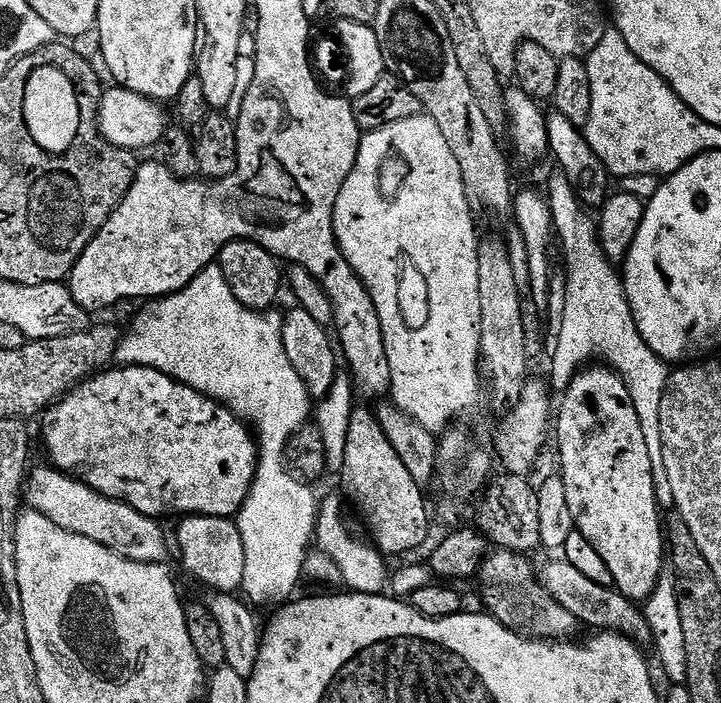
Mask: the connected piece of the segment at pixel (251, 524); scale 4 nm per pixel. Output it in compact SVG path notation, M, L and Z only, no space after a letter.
M219 263L202 270L202 274L198 274L198 278L194 278L182 291L145 303L141 308L144 309L137 314L132 329L123 333L120 345L116 348L115 363L158 370L176 383L198 390L209 400L217 400L254 429L258 441L256 477L238 513L242 546L246 546L246 574L242 592L253 605L279 605L293 595L291 592L302 581L304 564L308 561L310 551L308 543L313 543L318 519L313 489L297 480L284 461L290 438L301 426L309 423L314 412L314 401L308 395L302 378L298 378L294 366L290 366L290 358L286 358L286 346L282 346L284 317L276 310L255 312L242 306L242 302L234 298L234 290L230 290L226 274L222 274Z

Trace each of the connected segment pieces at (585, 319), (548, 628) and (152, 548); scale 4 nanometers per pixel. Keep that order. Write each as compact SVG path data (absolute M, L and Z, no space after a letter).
M561 174L555 175L556 178L550 184L550 194L548 193L548 201L550 203L550 210L552 212L552 218L554 220L553 229L560 242L564 247L564 268L568 271L568 281L564 284L564 313L560 316L560 329L556 332L556 349L552 352L552 388L557 394L563 394L567 392L568 387L572 385L572 380L576 376L576 373L581 371L589 363L588 360L591 356L605 356L607 363L610 365L613 372L617 372L618 375L626 382L626 390L628 391L628 397L632 399L632 405L634 410L638 410L638 422L642 426L642 434L646 437L646 454L650 454L650 466L652 467L652 473L654 474L654 494L656 495L656 503L661 509L672 510L675 509L676 503L674 502L674 489L670 487L670 478L666 474L666 462L662 459L662 394L666 390L666 382L670 375L669 365L662 359L658 358L658 354L654 354L654 350L650 350L650 346L646 346L646 338L642 338L642 334L638 330L638 322L634 322L634 314L630 310L630 302L626 298L624 293L624 281L621 273L614 270L615 265L610 263L608 256L601 248L600 234L595 219L588 216L590 215L583 205L578 201L575 193Z
M496 550L485 560L478 573L486 587L492 588L488 592L487 611L502 626L506 626L512 632L520 636L526 636L541 642L564 642L578 629L578 622L566 606L558 606L554 598L544 589L537 573L532 572L531 559L525 558L518 552L506 552Z
M55 466L33 467L26 477L22 500L31 511L42 514L70 534L82 534L90 542L106 546L114 554L143 564L164 564L168 556L168 540L160 529L159 519L142 514L128 504L98 494L89 484L61 472Z

